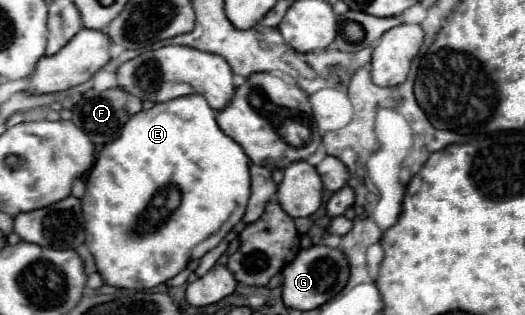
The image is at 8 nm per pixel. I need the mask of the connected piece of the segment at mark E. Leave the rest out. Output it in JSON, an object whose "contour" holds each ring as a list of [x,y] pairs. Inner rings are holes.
{"contour":[[[201,94],[175,100],[179,102],[155,104],[131,116],[121,136],[99,152],[89,172],[87,194],[81,198],[87,234],[85,244],[95,258],[97,272],[109,286],[143,290],[171,280],[189,260],[201,258],[221,242],[209,238],[223,228],[239,204],[247,204],[249,200],[249,158],[243,148],[221,132],[213,108]],[[173,188],[181,196],[179,206],[175,210],[165,210],[165,198]]]}

